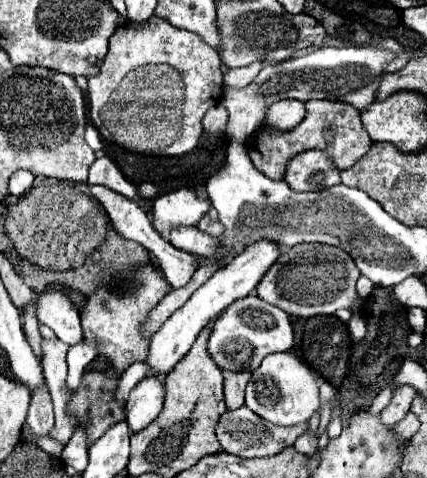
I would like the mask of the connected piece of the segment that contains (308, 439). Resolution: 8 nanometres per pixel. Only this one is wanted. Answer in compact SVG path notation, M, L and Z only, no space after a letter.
M309 430L303 432L303 436L299 436L299 440L295 440L295 450L301 452L301 454L307 454L311 456L315 450L317 450L317 442L319 442L319 436L317 434L311 434Z

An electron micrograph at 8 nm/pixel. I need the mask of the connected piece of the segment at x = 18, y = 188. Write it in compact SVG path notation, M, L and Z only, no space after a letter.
M19 170L19 172L15 172L15 174L11 176L11 180L9 180L9 192L15 194L15 196L25 194L25 192L31 188L33 178L35 178L35 176L33 176L31 172L27 172L27 170Z

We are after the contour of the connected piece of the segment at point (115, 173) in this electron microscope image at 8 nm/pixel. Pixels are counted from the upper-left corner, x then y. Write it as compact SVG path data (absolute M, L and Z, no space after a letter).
M97 158L89 168L87 184L101 184L115 192L133 192L133 184L121 174L121 170L107 158Z

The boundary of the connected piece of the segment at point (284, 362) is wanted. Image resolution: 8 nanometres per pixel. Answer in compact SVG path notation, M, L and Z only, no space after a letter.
M293 352L267 356L267 360L263 360L263 364L253 372L251 378L253 380L249 380L245 390L245 406L271 424L303 424L309 422L309 418L319 408L317 374L307 364L303 364Z

